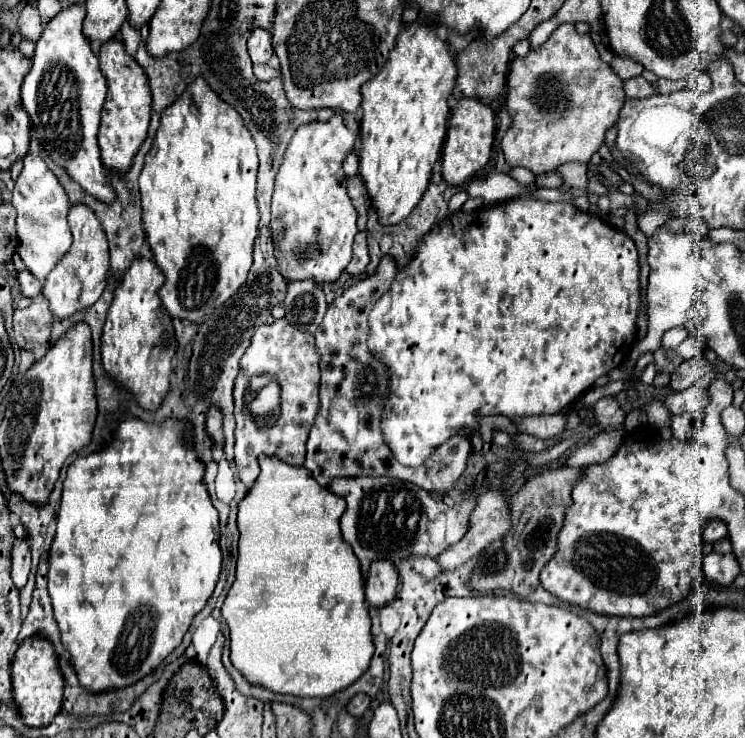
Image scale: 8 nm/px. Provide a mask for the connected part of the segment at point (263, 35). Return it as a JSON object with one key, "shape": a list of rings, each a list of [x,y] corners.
{"shape":[[[255,28],[251,32],[251,38],[247,40],[247,50],[253,60],[253,64],[265,64],[273,56],[273,46],[271,46],[271,34],[263,28]]]}

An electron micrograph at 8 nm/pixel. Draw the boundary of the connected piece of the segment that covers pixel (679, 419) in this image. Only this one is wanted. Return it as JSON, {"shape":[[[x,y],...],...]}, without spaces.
{"shape":[[[685,414],[673,416],[671,418],[671,430],[675,438],[680,441],[689,439],[694,432],[695,427],[690,423],[689,418]]]}

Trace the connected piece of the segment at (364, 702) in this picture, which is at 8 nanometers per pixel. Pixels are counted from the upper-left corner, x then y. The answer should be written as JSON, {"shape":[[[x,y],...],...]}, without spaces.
{"shape":[[[355,694],[349,702],[347,702],[347,712],[351,716],[361,716],[367,708],[369,708],[369,696],[367,694]]]}

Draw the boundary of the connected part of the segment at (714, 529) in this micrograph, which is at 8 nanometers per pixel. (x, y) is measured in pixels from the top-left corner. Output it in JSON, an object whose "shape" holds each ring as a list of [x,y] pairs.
{"shape":[[[717,518],[709,522],[709,526],[705,528],[705,534],[703,534],[703,540],[705,542],[715,542],[719,538],[723,538],[727,534],[727,524],[725,522],[719,522]]]}

